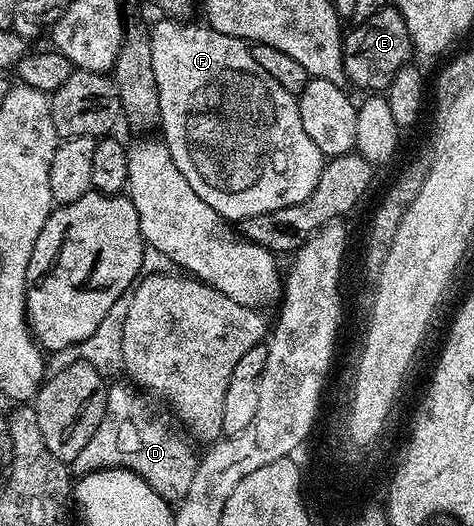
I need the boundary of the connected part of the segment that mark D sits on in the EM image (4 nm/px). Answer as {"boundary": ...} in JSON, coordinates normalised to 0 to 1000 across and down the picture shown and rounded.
{"boundary":[[[262,726],[241,736],[236,730],[224,741],[217,800],[209,800],[209,816],[192,823],[192,838],[184,838],[167,869],[158,869],[150,884],[152,901],[169,907],[215,895],[222,888],[264,888],[302,907],[302,914],[310,914],[310,922],[319,922],[344,952],[361,960],[378,958],[386,945],[395,945],[395,930],[403,930],[420,878],[418,859],[407,859],[409,844],[397,833],[380,835],[344,798],[314,789],[308,753],[278,726]]]}

